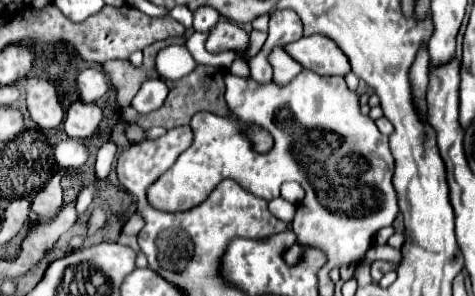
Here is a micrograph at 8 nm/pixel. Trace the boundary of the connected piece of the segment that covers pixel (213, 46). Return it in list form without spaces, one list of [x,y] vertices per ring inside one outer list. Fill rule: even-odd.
[[[225,19],[213,27],[213,33],[205,41],[205,49],[209,53],[219,53],[227,49],[245,49],[247,41],[249,41],[249,35],[237,23],[231,23]]]

